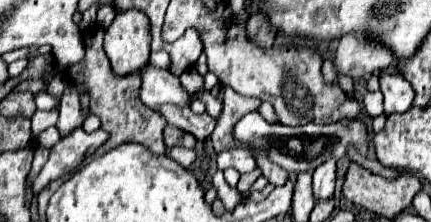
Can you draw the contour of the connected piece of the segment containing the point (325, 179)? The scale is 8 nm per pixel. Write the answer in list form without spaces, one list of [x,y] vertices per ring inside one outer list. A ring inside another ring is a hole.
[[[329,158],[329,162],[323,162],[321,166],[317,166],[317,170],[313,174],[315,200],[329,200],[329,198],[333,198],[335,176],[337,176],[337,160],[335,158]]]

